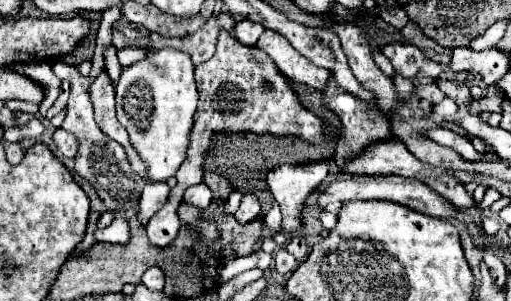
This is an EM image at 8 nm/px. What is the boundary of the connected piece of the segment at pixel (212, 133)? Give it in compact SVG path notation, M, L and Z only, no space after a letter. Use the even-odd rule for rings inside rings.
M221 30L219 34L219 42L217 42L217 50L215 56L205 62L199 64L195 68L195 82L197 82L197 90L199 90L199 106L197 106L197 116L195 116L195 126L193 126L193 134L191 134L191 144L189 144L189 152L185 162L181 164L181 168L177 170L177 186L171 190L169 200L183 200L183 192L193 186L203 182L203 166L211 148L211 142L219 136L219 134L239 134L239 132L253 132L253 134L271 134L271 136L293 136L293 138L301 138L313 144L321 144L321 142L337 142L339 134L335 130L329 130L325 120L319 118L317 114L313 114L311 110L307 110L301 102L299 96L291 90L285 74L281 74L281 70L277 70L277 64L271 62L271 58L259 50L257 46L245 46L241 44L237 38L233 38L227 30ZM269 80L273 84L271 92L265 92L261 88L261 82Z

